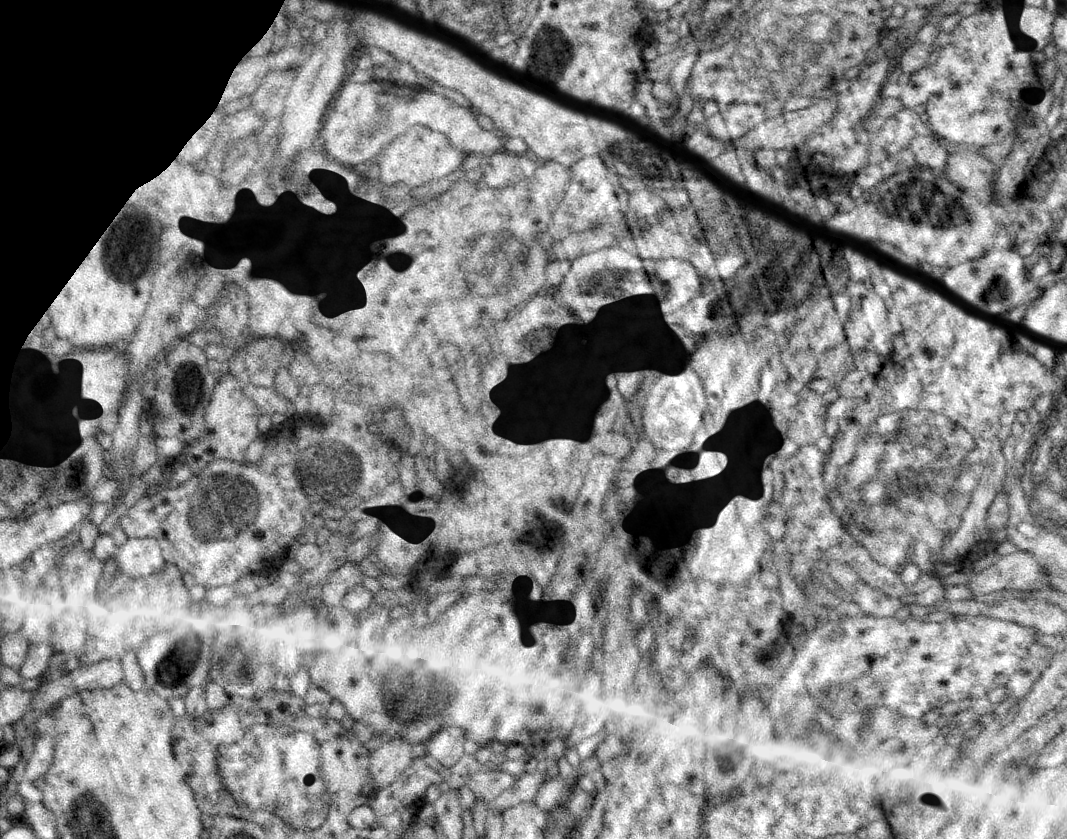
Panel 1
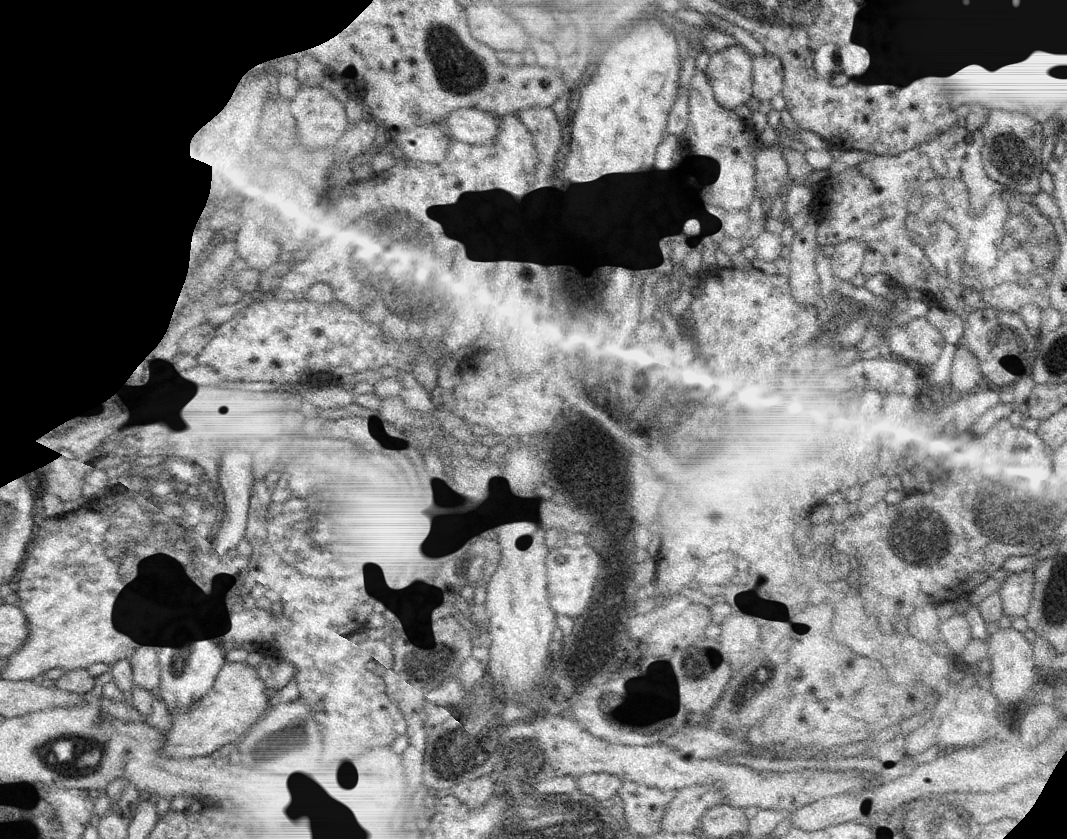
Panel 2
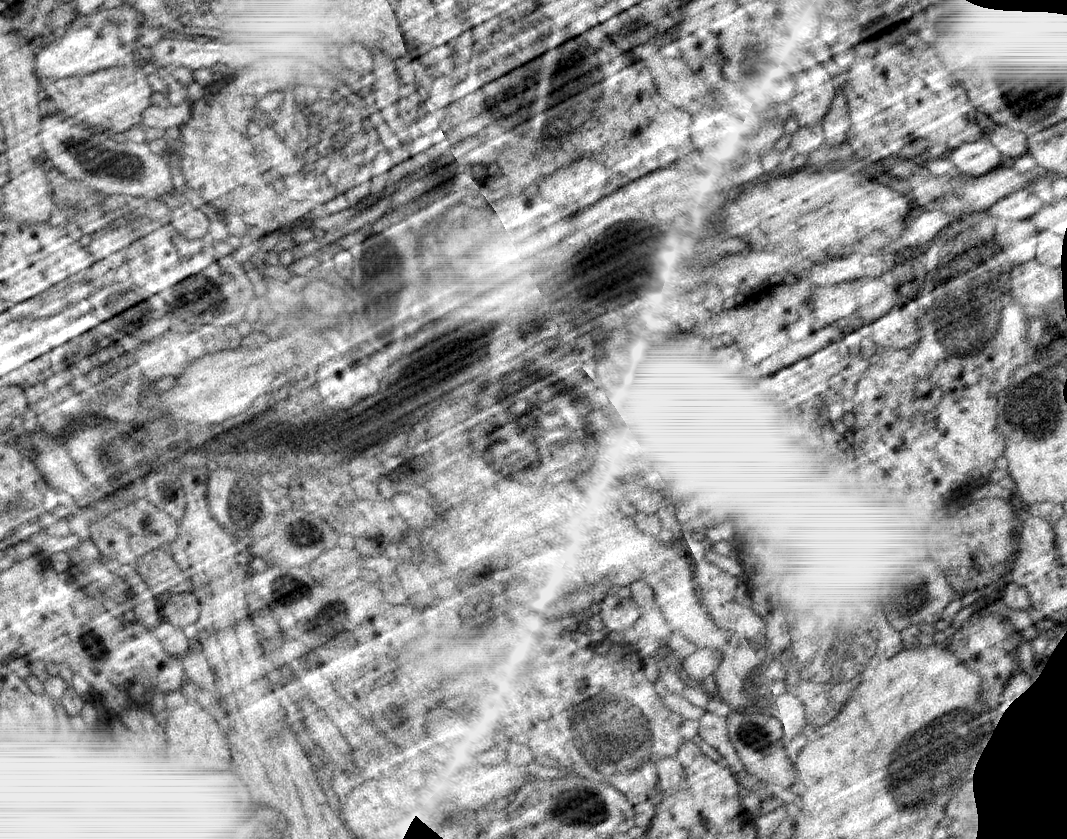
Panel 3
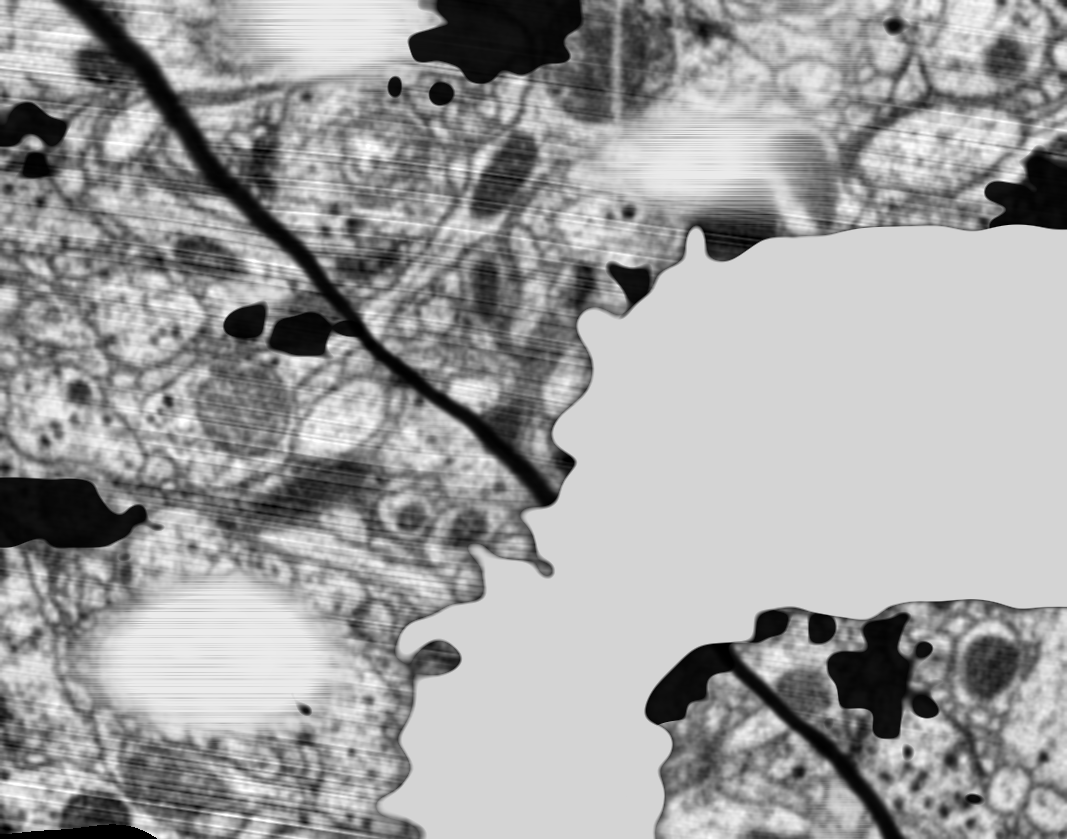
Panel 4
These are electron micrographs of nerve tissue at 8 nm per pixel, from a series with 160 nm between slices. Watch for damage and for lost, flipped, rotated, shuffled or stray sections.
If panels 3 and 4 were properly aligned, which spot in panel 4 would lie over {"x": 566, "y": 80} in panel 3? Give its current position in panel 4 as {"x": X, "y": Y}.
{"x": 638, "y": 56}

